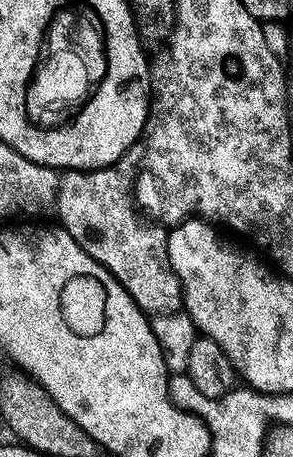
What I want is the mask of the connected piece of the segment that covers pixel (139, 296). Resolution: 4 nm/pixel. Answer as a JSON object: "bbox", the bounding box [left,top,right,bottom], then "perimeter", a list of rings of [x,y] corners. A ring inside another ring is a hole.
{"bbox":[57,142,183,316],"perimeter":[[[145,142],[129,147],[112,165],[95,171],[67,170],[58,180],[57,222],[136,301],[147,316],[173,315],[183,306],[181,281],[169,264],[167,232],[138,220],[134,208],[134,170],[143,162]]]}

